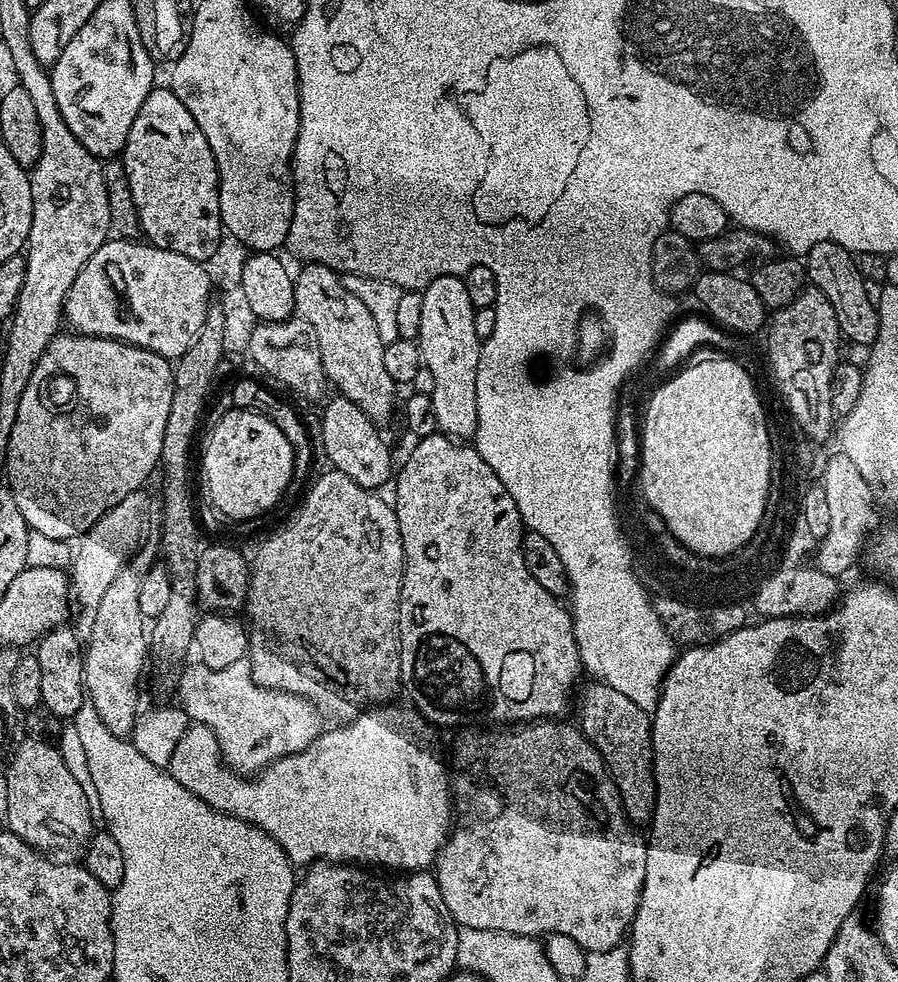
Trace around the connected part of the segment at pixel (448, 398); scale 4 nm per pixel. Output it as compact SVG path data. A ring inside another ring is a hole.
M460 276L434 278L434 282L422 289L422 326L418 337L420 358L423 367L434 374L431 398L437 429L453 438L475 437L478 426L476 371L482 342L478 334L474 334L476 310Z

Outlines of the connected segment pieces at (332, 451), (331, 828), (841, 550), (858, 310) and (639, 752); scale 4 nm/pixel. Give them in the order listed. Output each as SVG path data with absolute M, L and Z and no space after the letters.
M333 395L333 400L324 408L324 417L320 420L320 440L324 443L324 452L332 459L331 467L337 472L346 474L358 486L380 490L384 483L394 476L392 452L386 441L380 437L381 429L354 402L342 395Z
M389 702L383 706L369 707L367 710L351 717L347 722L341 723L344 724L341 728L332 728L329 732L328 729L321 731L320 736L314 738L314 742L310 742L310 746L306 746L306 750L278 758L267 768L263 768L261 772L255 773L251 778L245 778L243 775L233 772L224 763L224 756L220 752L220 743L214 734L214 730L210 730L205 724L193 723L182 732L181 741L174 748L173 756L166 768L179 784L186 786L186 790L190 790L190 794L202 798L214 810L237 816L238 819L245 820L247 824L256 824L263 832L270 833L278 842L278 846L282 846L282 850L288 856L288 861L293 866L300 866L300 864L311 866L317 862L343 862L357 866L381 864L384 868L396 868L392 870L399 870L404 874L423 872L435 865L436 856L442 850L444 843L448 841L448 834L452 831L454 805L452 803L450 768L445 757L444 760L440 757L440 752L436 749L435 742L432 741L433 729L428 721L415 708L411 706L399 708L398 705L399 703Z
M840 449L833 452L823 463L821 485L826 492L826 502L832 506L832 518L825 525L823 539L814 555L814 564L823 573L840 578L861 550L866 534L876 524L876 494L851 457Z
M816 242L804 256L807 281L829 299L841 335L850 341L869 347L875 343L880 329L879 311L866 287L867 281L858 270L853 253L834 242Z
M588 682L588 685L584 689L581 687L578 692L578 700L580 696L580 720L578 719L578 727L581 732L584 733L584 737L591 742L593 746L598 750L598 754L604 760L604 765L608 768L608 773L614 778L616 783L616 789L618 794L622 798L622 806L624 807L624 812L628 815L629 820L632 821L633 825L640 826L640 823L651 821L653 811L656 807L656 779L652 777L652 717L649 713L642 707L637 706L637 704L630 698L625 698L619 690L614 690L614 686L606 686L605 684L599 682Z

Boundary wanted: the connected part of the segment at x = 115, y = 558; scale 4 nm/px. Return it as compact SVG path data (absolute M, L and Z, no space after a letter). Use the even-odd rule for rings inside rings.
M143 491L131 492L122 498L109 512L104 514L81 536L81 547L75 555L70 569L70 588L78 610L74 612L74 627L77 635L87 638L93 629L95 617L98 614L99 603L106 594L110 582L114 582L118 570L128 565L128 559L135 554L145 539L144 527L148 524L148 500Z

